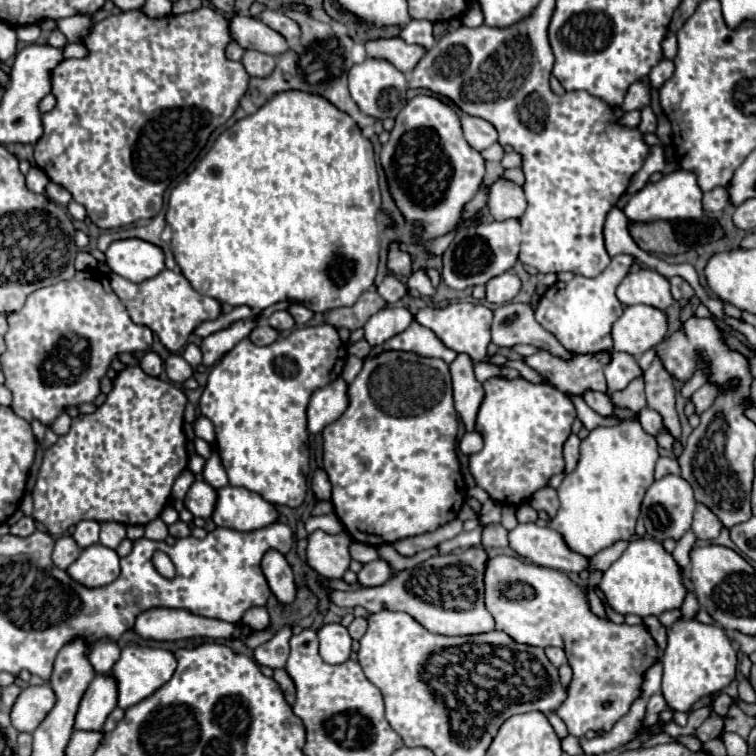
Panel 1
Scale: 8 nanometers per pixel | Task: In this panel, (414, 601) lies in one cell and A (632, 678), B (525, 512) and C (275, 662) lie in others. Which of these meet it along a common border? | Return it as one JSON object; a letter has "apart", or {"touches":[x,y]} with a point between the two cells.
{"A":{"touches":[484,593]},"B":"apart","C":"apart"}

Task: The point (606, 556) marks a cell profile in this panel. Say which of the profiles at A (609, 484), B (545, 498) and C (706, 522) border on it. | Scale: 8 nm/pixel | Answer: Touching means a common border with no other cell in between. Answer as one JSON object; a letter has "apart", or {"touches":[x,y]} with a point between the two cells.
{"A":{"touches":[609,546]},"B":"apart","C":"apart"}

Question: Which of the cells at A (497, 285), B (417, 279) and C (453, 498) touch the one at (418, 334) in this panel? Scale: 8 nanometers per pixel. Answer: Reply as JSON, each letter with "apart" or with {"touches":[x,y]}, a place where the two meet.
{"A":"apart","B":"apart","C":{"touches":[412,352]}}

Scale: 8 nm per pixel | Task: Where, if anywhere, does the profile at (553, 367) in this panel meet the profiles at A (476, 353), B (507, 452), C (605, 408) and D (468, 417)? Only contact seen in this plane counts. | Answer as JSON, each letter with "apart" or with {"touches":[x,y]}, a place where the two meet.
{"A":"apart","B":{"touches":[556,388]},"C":{"touches":[594,391]},"D":"apart"}

